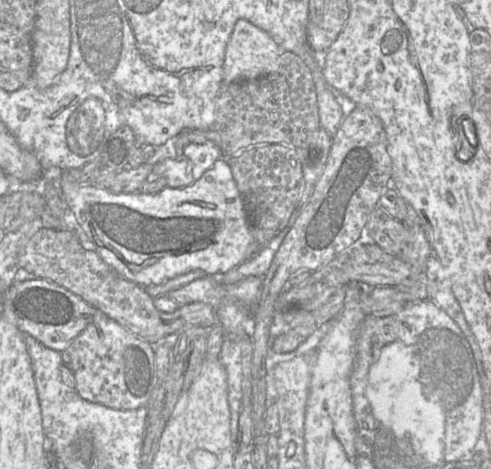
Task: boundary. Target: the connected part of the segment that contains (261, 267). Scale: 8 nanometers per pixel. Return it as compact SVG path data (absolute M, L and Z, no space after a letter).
M296 209L292 213L287 226L279 234L277 234L267 244L266 247L259 250L253 257L243 262L242 264L232 269L231 271L223 275L214 276L214 277L219 282L225 285L235 284L251 276L263 277L267 273L276 252L278 251L286 234L291 229L291 227L294 225L297 217L299 216L299 213L300 213L300 210Z

